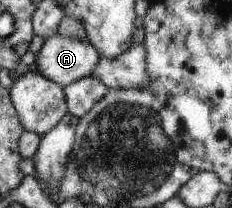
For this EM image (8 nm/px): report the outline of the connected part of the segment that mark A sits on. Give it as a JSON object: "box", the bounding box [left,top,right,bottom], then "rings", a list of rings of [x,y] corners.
{"box":[32,33,99,87],"rings":[[[56,33],[43,41],[32,67],[46,79],[64,87],[71,81],[90,76],[99,59],[86,37],[77,40]]]}

